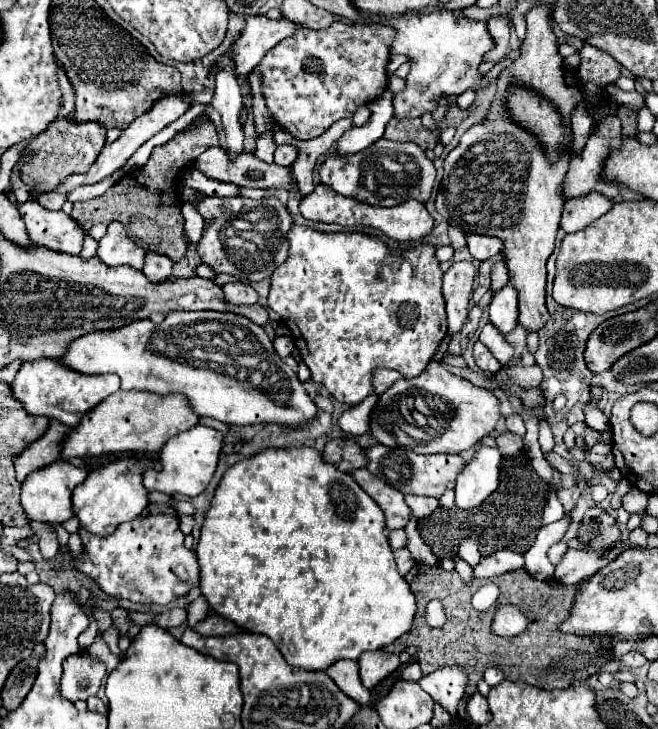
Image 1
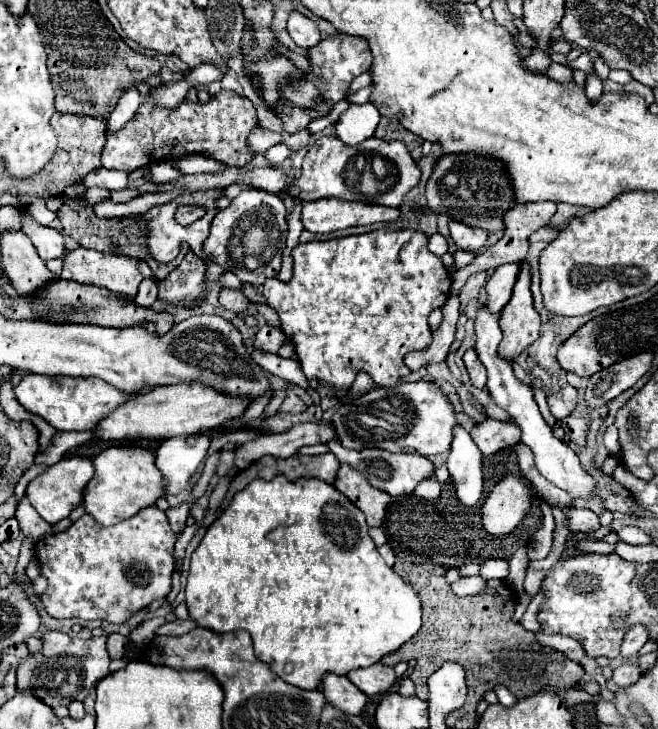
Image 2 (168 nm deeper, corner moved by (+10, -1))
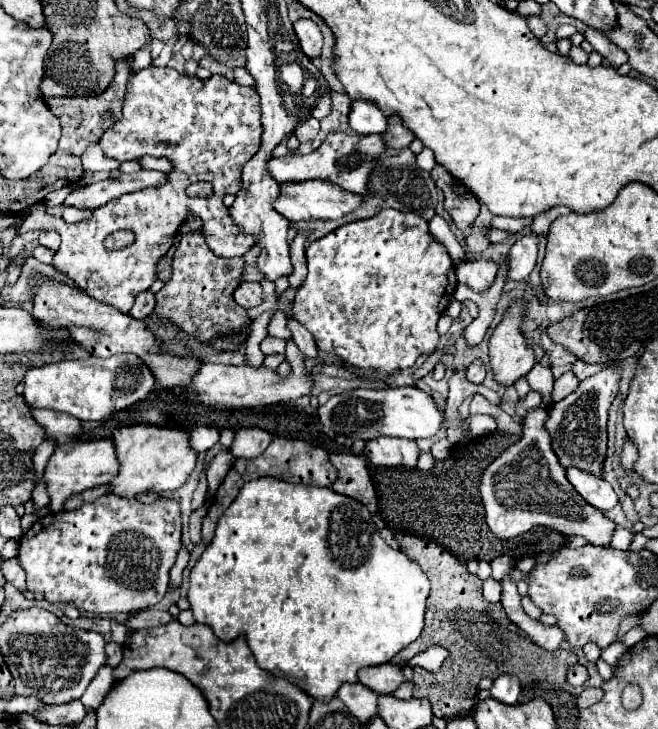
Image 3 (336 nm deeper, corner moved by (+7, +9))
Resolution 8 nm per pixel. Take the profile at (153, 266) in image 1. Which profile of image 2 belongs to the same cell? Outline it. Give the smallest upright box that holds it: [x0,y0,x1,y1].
[135,278,157,308]

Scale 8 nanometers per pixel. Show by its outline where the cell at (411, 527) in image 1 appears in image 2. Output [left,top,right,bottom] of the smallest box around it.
[327,438,435,498]

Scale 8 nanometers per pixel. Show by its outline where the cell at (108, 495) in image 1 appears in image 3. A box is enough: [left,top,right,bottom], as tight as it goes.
[108,424,196,500]

